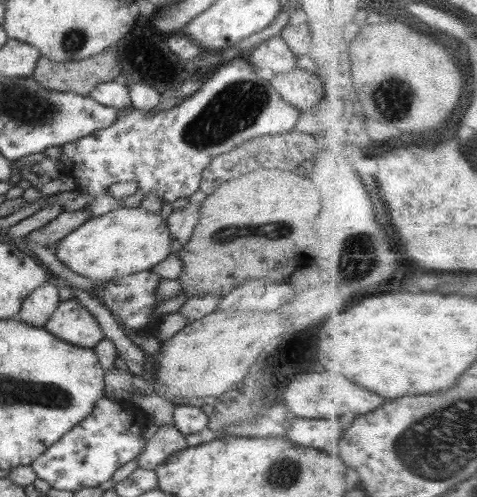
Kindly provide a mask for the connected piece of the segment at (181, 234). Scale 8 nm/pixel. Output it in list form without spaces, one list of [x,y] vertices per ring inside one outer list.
[[[188,203],[184,208],[173,210],[166,219],[166,225],[172,235],[170,254],[177,255],[192,236],[194,227],[200,220],[200,206],[201,203]]]

